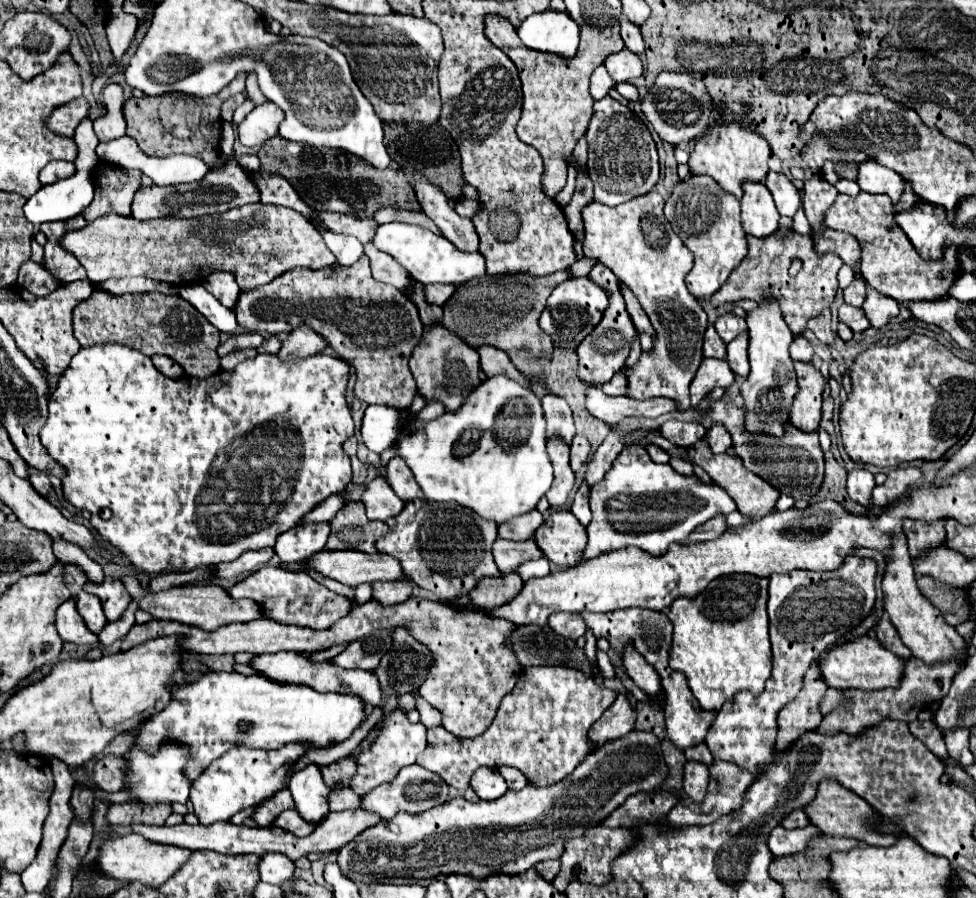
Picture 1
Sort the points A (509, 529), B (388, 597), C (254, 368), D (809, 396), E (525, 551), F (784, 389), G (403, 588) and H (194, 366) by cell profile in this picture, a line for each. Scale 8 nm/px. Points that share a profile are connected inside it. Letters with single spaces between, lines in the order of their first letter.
A
B G
C
D
E
F
H

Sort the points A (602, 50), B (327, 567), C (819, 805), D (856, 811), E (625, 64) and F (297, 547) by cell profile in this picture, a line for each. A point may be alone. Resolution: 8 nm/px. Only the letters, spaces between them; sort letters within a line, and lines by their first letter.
A
B
C D
E
F

